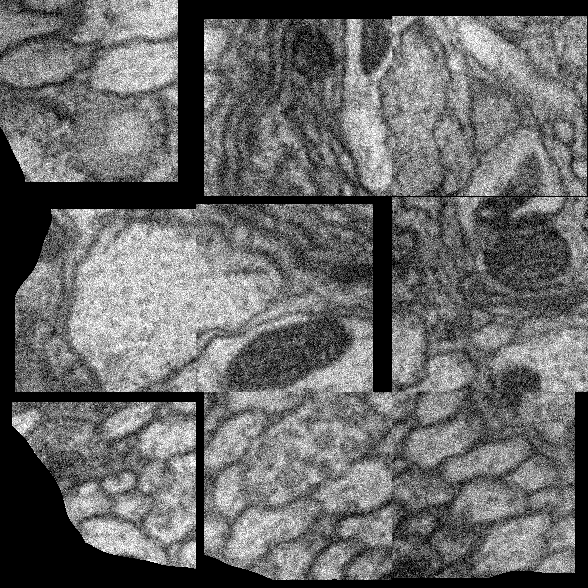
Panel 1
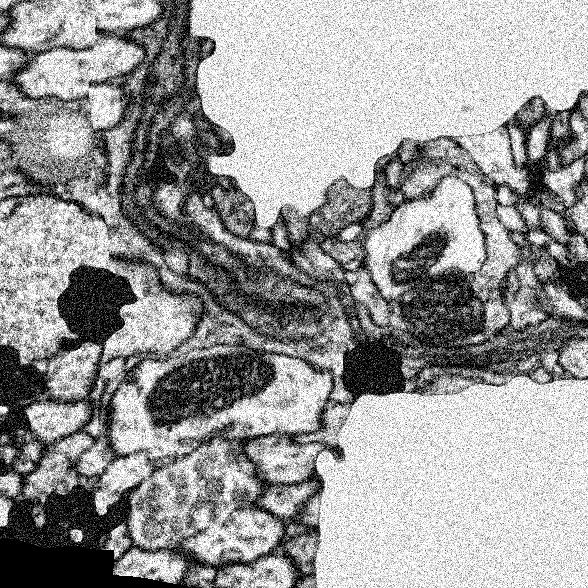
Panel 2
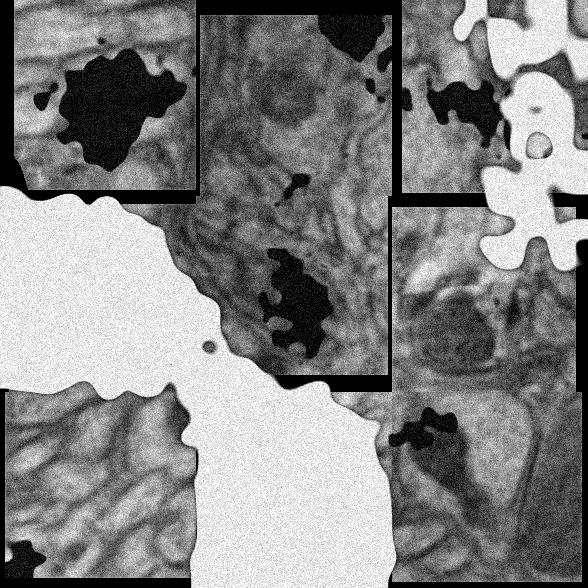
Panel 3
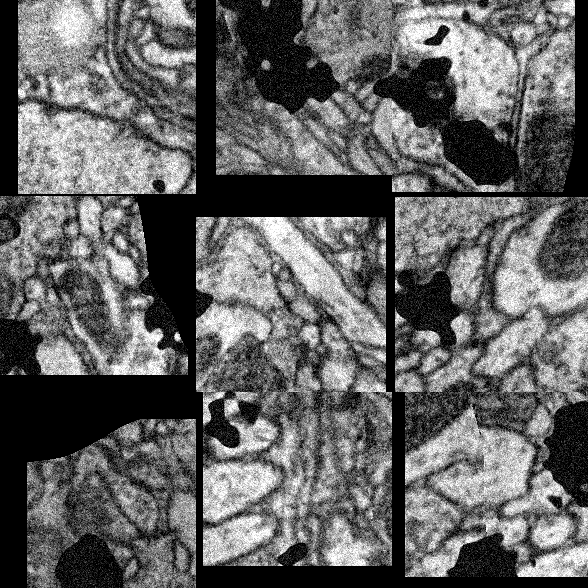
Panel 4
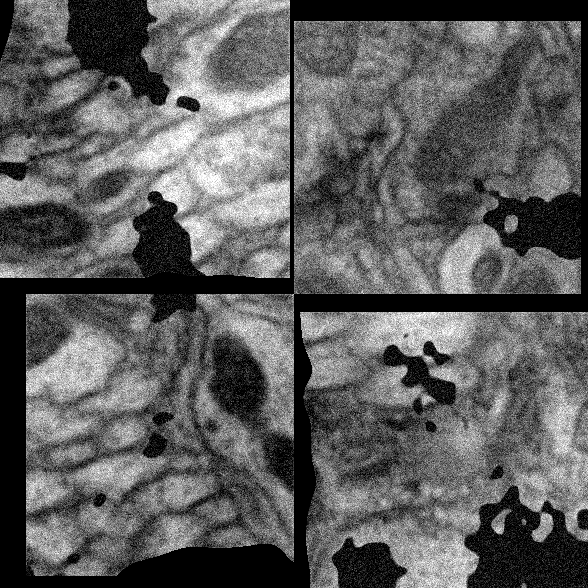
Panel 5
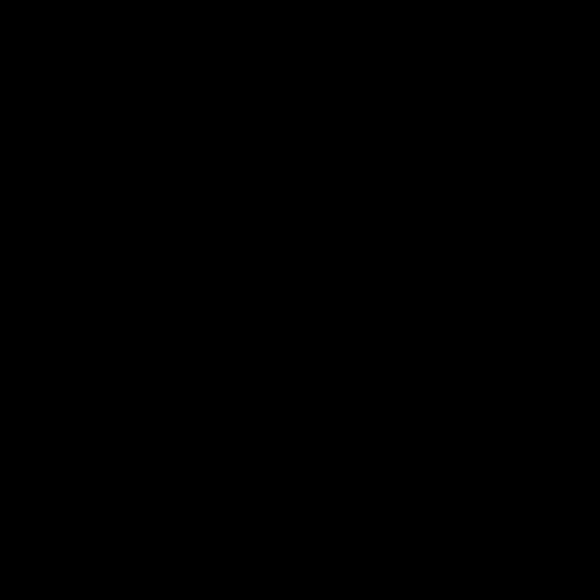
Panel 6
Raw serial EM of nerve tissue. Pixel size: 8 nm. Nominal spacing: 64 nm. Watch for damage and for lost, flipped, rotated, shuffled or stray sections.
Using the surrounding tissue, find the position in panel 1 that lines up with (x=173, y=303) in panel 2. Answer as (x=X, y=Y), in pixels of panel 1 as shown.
(x=239, y=278)

